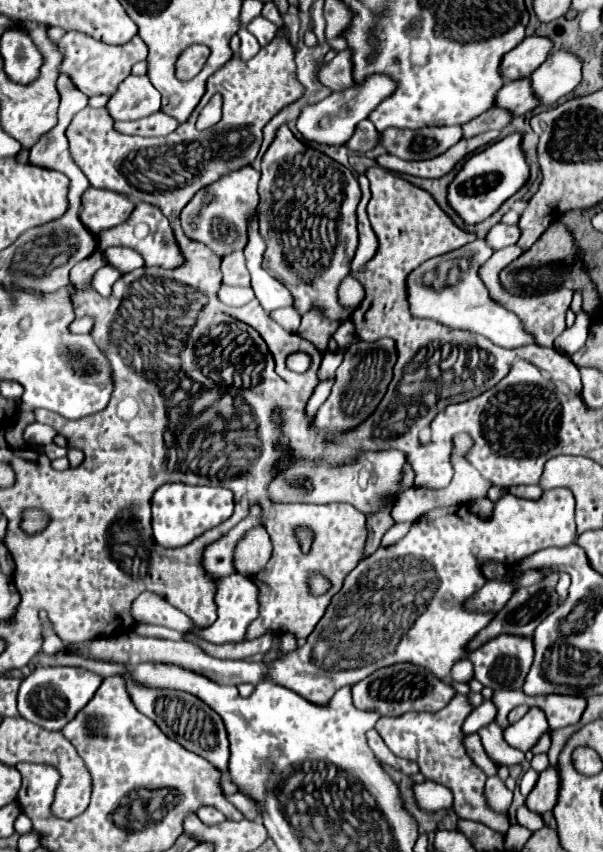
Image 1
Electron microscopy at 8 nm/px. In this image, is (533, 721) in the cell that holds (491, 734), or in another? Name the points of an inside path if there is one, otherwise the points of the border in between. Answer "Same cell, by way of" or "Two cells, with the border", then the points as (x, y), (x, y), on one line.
Two cells, with the border (505, 730), (504, 738), (506, 739), (506, 742), (508, 742), (508, 744), (511, 744), (514, 748), (520, 749), (522, 752), (525, 753)

